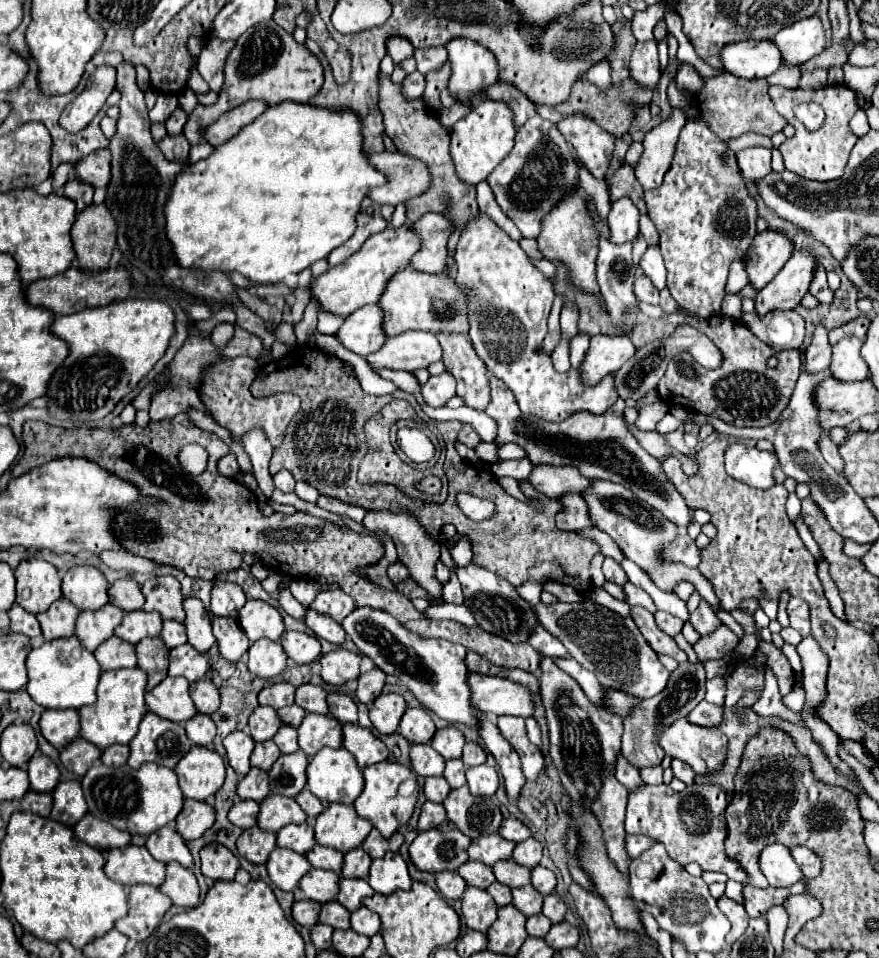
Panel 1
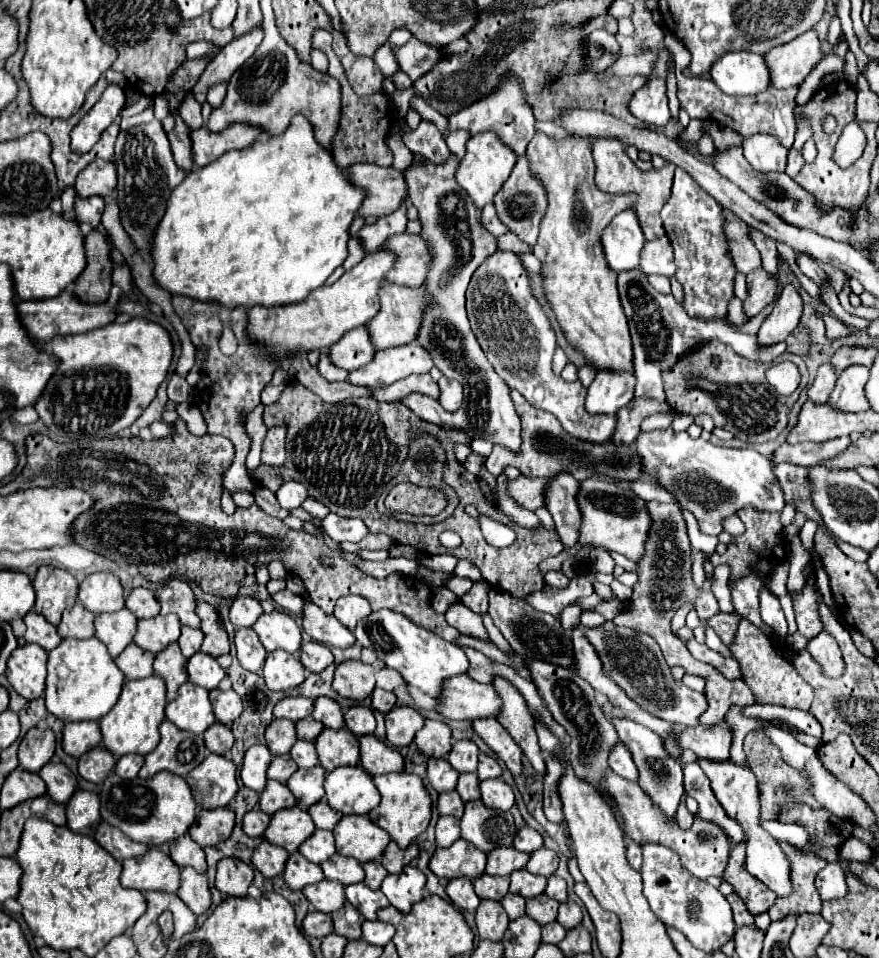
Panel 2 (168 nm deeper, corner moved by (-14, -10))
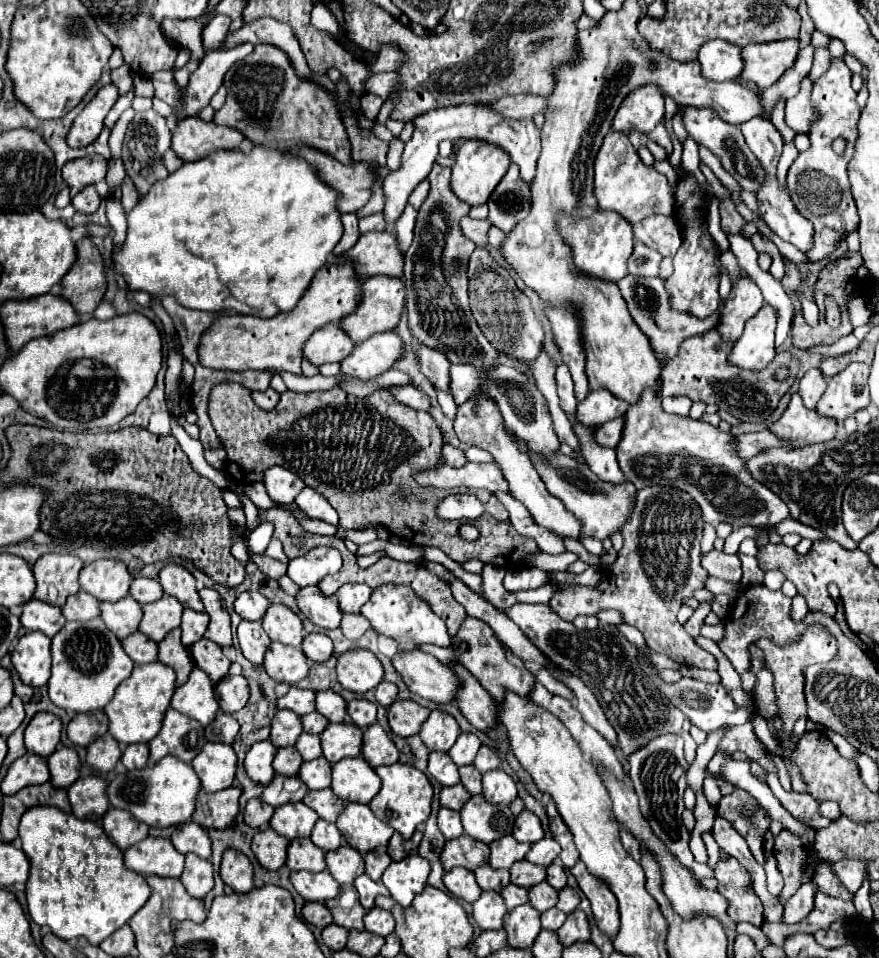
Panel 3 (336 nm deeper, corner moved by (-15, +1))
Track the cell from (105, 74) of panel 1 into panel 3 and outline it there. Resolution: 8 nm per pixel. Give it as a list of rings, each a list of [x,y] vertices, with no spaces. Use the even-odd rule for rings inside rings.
[[[113,84],[103,86],[95,98],[81,110],[81,114],[73,120],[71,130],[67,132],[67,144],[71,148],[83,148],[91,144],[103,130],[103,120],[107,112],[113,108],[117,102],[119,92]]]

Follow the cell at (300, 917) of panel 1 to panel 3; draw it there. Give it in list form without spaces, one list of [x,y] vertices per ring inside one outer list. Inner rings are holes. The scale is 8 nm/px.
[[[305,902],[301,914],[303,914],[305,922],[309,922],[309,924],[313,924],[313,926],[319,926],[319,928],[325,928],[325,926],[333,924],[331,912],[329,912],[327,906],[321,904],[321,902]]]

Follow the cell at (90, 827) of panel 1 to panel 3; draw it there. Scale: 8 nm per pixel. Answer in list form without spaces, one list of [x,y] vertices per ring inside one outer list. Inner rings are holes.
[[[111,808],[103,816],[103,828],[105,828],[105,834],[121,850],[127,850],[129,846],[141,842],[149,834],[149,826],[145,822],[139,822],[137,818],[133,818],[125,810],[117,810],[117,808]]]

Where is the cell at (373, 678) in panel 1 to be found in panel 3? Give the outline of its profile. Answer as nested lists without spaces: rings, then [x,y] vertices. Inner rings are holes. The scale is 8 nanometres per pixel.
[[[381,682],[377,688],[375,688],[375,698],[381,706],[391,706],[395,700],[397,700],[397,686],[391,684],[391,682]]]

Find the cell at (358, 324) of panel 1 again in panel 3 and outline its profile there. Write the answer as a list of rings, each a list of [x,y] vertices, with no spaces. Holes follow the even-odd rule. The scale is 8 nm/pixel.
[[[327,324],[303,344],[303,360],[311,362],[313,366],[321,366],[327,362],[341,362],[351,350],[353,342],[343,334],[343,330],[337,328],[337,324]]]

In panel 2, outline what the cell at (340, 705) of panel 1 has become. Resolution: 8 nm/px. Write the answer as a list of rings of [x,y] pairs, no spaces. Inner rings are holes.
[[[362,705],[350,707],[350,709],[344,713],[344,721],[346,721],[346,727],[348,727],[354,735],[358,735],[358,737],[370,735],[370,733],[374,733],[374,729],[376,729],[376,719],[374,719],[372,709],[362,707]]]

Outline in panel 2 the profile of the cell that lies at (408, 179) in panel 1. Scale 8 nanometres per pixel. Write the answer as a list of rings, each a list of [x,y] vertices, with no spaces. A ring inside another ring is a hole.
[[[362,163],[348,167],[346,173],[358,187],[368,189],[368,197],[364,205],[358,209],[358,215],[362,217],[390,215],[396,209],[400,209],[400,205],[408,199],[404,171],[398,171],[394,167]]]

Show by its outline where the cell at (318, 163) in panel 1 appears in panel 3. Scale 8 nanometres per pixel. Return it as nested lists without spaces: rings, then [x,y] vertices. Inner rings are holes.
[[[255,146],[249,154],[233,152],[233,150],[219,150],[217,154],[209,154],[191,164],[183,164],[179,170],[169,174],[165,180],[159,180],[151,186],[147,194],[143,194],[131,212],[127,212],[127,238],[121,246],[113,248],[113,264],[117,272],[123,276],[127,288],[133,292],[141,290],[151,294],[153,298],[173,296],[183,308],[201,310],[201,312],[233,312],[243,316],[257,316],[257,318],[275,318],[281,312],[289,312],[299,298],[305,294],[307,286],[311,284],[313,274],[329,260],[335,244],[343,234],[341,214],[335,210],[337,194],[317,182],[315,170],[307,166],[307,162],[299,162],[299,158],[287,158],[287,154],[279,154],[279,150],[267,150],[263,146]]]

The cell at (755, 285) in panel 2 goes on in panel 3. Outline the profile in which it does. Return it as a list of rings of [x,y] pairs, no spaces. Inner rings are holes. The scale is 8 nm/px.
[[[741,278],[733,284],[729,298],[723,302],[719,310],[717,330],[723,340],[735,342],[739,340],[743,326],[749,318],[753,318],[763,306],[763,294],[759,286],[751,278]]]

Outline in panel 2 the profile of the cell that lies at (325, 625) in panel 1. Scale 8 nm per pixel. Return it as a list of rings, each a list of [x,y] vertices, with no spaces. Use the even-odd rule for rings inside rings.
[[[304,603],[302,627],[314,641],[324,643],[328,647],[352,647],[356,643],[356,637],[350,629],[346,629],[332,615],[322,613],[322,609],[312,603]]]

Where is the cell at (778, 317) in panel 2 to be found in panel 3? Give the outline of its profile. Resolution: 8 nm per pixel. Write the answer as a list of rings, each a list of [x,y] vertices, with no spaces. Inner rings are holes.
[[[765,304],[763,310],[755,318],[751,318],[751,322],[747,322],[743,336],[733,344],[729,364],[743,370],[763,370],[773,358],[775,358],[775,310],[769,304]]]

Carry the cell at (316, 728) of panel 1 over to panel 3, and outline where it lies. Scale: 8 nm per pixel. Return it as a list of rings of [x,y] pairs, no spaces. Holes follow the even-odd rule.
[[[329,724],[321,734],[321,746],[325,758],[335,764],[343,758],[355,758],[361,754],[363,732],[355,724]]]

